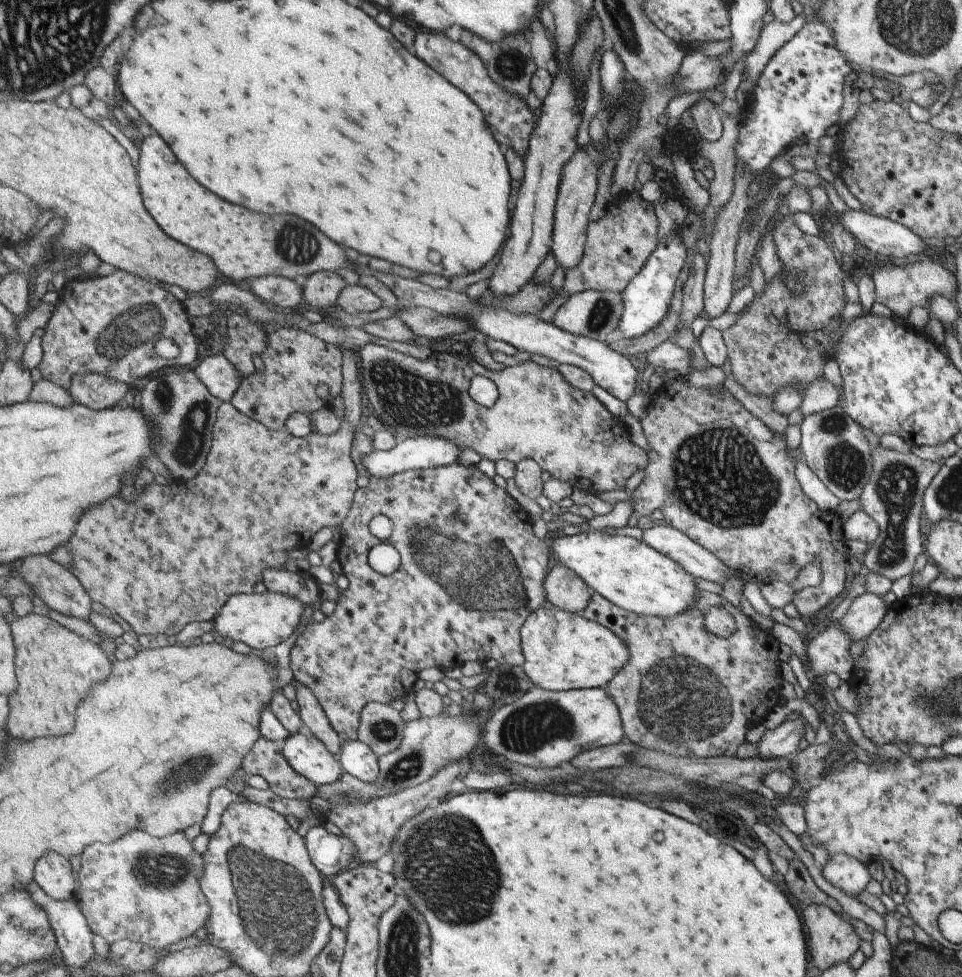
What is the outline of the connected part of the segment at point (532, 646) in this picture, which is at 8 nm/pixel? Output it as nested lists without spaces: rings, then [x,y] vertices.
[[[555,605],[540,608],[539,611],[534,612],[529,616],[521,632],[526,656],[526,663],[523,667],[535,685],[550,691],[607,688],[613,677],[630,661],[628,644],[612,629],[594,620],[589,620],[582,614],[559,609]]]

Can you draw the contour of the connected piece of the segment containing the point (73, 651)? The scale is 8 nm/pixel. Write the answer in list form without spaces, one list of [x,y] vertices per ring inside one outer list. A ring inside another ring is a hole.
[[[35,613],[20,617],[12,622],[12,631],[16,641],[16,673],[21,686],[11,700],[13,712],[9,714],[9,734],[21,742],[29,742],[43,736],[65,736],[71,734],[77,724],[77,708],[81,700],[91,692],[93,684],[105,682],[111,676],[113,659],[106,648],[84,641],[66,626],[55,622],[49,615]]]

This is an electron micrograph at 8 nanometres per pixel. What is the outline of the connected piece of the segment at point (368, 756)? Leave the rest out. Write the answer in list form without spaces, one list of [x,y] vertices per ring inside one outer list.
[[[362,740],[347,741],[340,756],[343,769],[361,780],[372,783],[380,775],[380,760],[373,749]]]

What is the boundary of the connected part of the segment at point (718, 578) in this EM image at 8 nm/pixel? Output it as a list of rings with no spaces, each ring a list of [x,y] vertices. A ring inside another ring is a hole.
[[[655,523],[651,528],[643,531],[641,539],[643,539],[649,546],[657,549],[657,552],[665,553],[667,556],[675,559],[695,578],[703,578],[722,584],[733,574],[743,582],[743,585],[747,582],[747,579],[739,577],[738,574],[733,573],[729,567],[726,567],[725,564],[717,560],[716,556],[707,552],[702,546],[695,544],[688,536],[685,536],[680,530],[673,528],[672,526]]]

